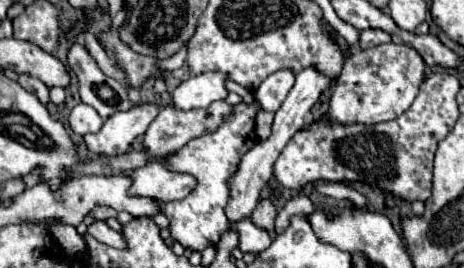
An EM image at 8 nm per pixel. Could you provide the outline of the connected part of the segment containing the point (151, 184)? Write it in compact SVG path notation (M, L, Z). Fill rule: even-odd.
M149 161L149 165L141 165L141 169L133 169L123 175L133 181L129 187L131 197L149 197L161 203L183 199L195 187L195 179L191 175L169 171L159 161Z

